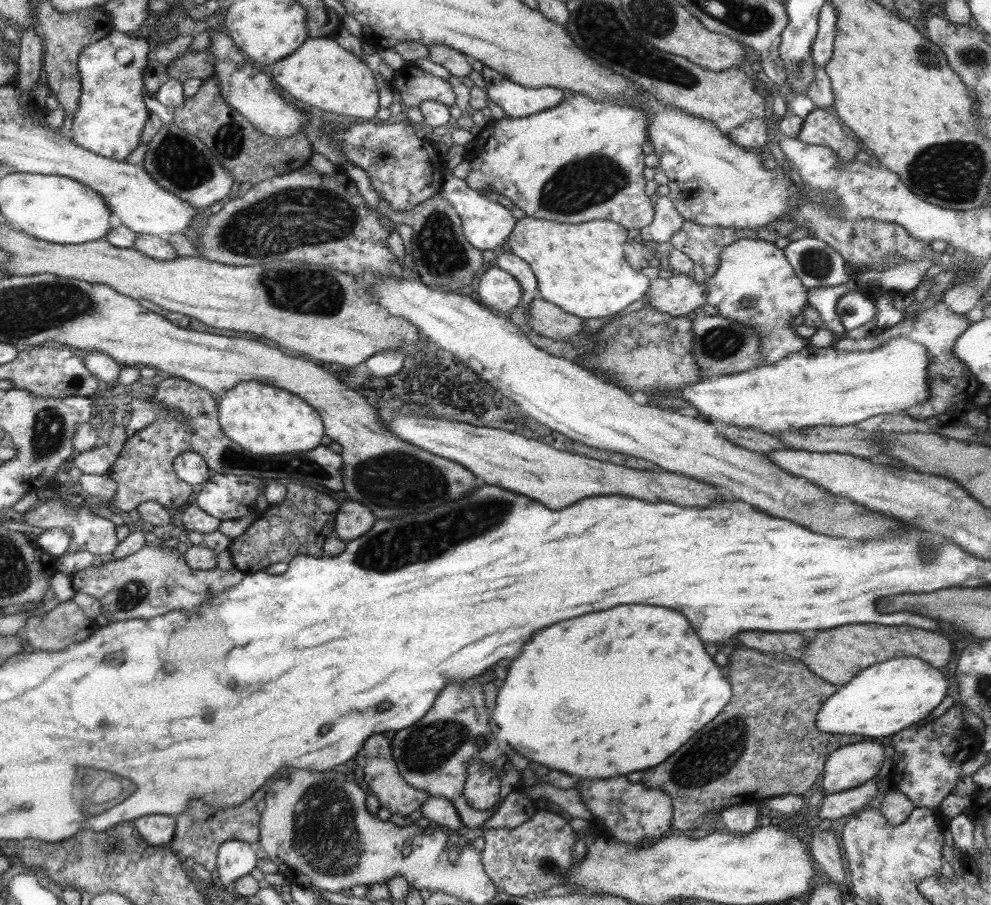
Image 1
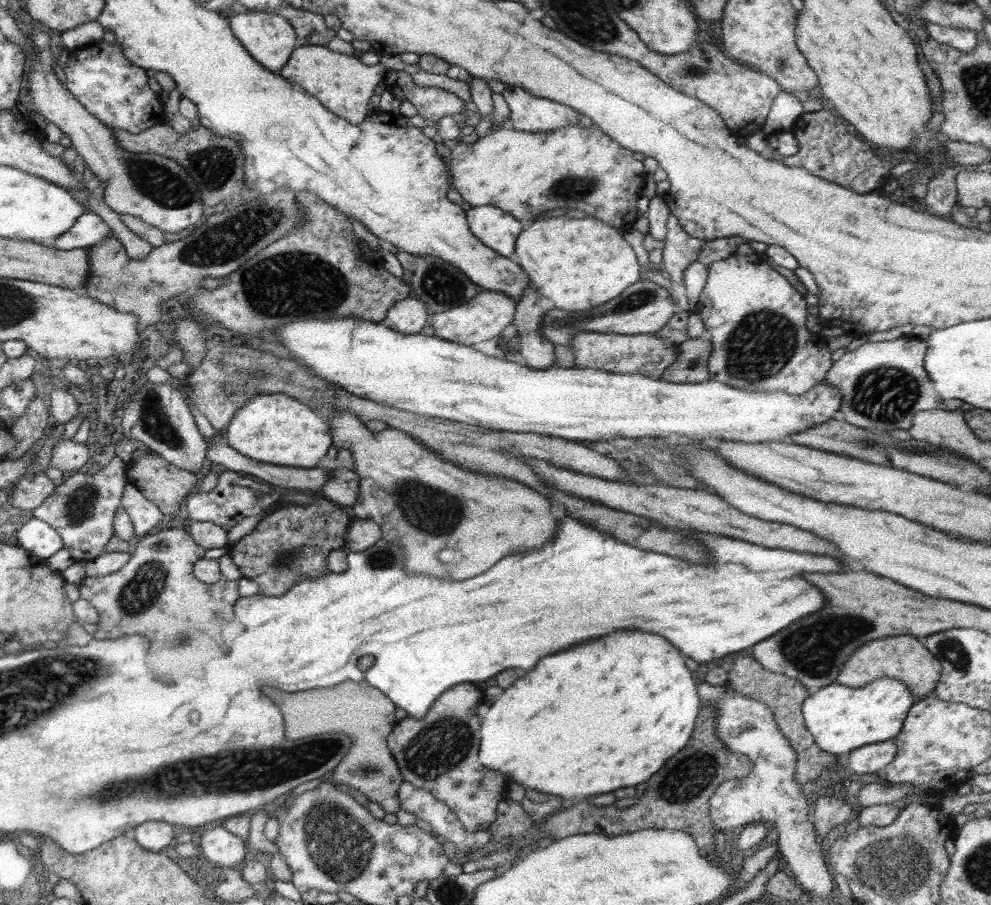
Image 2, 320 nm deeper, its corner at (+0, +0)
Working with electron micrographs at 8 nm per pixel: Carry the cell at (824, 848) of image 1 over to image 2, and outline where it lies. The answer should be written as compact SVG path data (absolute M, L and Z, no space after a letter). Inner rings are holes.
M821 796L816 802L812 825L818 838L824 838L832 828L848 824L852 816L852 801L836 798L836 796Z

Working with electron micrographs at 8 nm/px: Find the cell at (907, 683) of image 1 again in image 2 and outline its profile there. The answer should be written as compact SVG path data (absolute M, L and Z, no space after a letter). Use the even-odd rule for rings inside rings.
M881 676L860 688L850 688L836 682L817 691L811 691L804 699L801 709L806 728L812 733L815 743L824 752L842 755L866 744L892 740L900 732L910 707L915 703L914 698L908 685L901 680Z

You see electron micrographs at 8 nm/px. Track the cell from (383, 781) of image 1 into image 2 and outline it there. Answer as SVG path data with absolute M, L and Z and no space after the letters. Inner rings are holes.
M342 682L340 686L334 688L308 690L296 694L286 694L282 690L270 688L268 696L284 714L288 740L298 740L329 732L344 732L350 737L351 748L332 770L330 778L332 783L359 790L368 798L368 801L380 804L386 814L396 815L402 810L398 791L404 780L395 758L387 747L388 735L398 721L394 715L397 706L383 692L370 688L368 682L360 682L360 684Z

